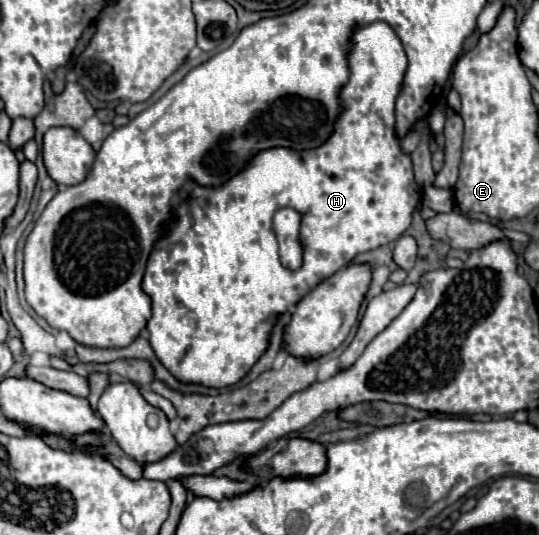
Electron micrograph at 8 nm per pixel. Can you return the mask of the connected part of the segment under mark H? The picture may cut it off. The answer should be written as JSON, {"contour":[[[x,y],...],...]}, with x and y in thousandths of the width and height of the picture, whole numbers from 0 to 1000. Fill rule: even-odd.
{"contour":[[[709,39],[668,50],[657,62],[653,80],[657,80],[657,88],[646,103],[649,151],[635,166],[635,215],[627,219],[623,249],[590,282],[557,282],[553,290],[545,290],[545,282],[523,282],[523,279],[486,282],[486,290],[475,290],[471,305],[464,305],[464,312],[456,312],[456,320],[449,320],[449,327],[438,327],[434,335],[427,335],[427,342],[419,342],[419,350],[401,350],[401,353],[360,350],[353,376],[338,379],[327,391],[327,409],[323,409],[323,417],[315,417],[308,443],[301,443],[286,458],[278,484],[275,484],[271,510],[267,510],[267,525],[263,525],[263,540],[282,555],[282,593],[275,600],[275,634],[278,634],[278,645],[289,660],[289,667],[304,679],[304,686],[330,712],[371,716],[371,720],[401,723],[401,727],[404,723],[427,723],[427,720],[442,716],[464,693],[464,686],[482,671],[482,664],[494,656],[497,626],[501,626],[505,607],[512,604],[516,589],[523,589],[542,570],[549,570],[597,521],[605,521],[616,510],[623,510],[627,503],[642,499],[664,473],[698,465],[698,462],[716,458],[724,450],[735,450],[761,424],[764,398],[768,398],[768,391],[779,376],[779,361],[776,361],[776,346],[768,338],[764,301],[761,301],[757,290],[750,290],[742,282],[742,260],[731,252],[731,185],[738,181],[742,155],[750,148],[750,133],[753,133],[753,118],[757,118],[753,99],[746,92],[738,65],[727,58],[727,50],[720,43],[709,43]],[[519,387],[545,387],[549,394],[568,394],[568,417],[560,417],[560,458],[568,462],[568,484],[564,484],[564,495],[553,507],[531,507],[531,499],[519,495],[516,454],[508,447],[508,436],[501,432],[501,409],[505,409],[508,394],[516,394]]]}

